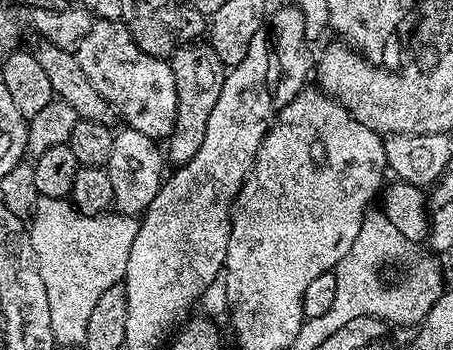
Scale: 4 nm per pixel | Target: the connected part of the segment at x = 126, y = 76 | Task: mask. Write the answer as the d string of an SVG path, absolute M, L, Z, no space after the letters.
M100 19L76 49L84 77L92 81L96 93L108 101L125 126L155 141L169 140L176 125L176 77L169 62L157 59L132 39L126 24L117 19Z

